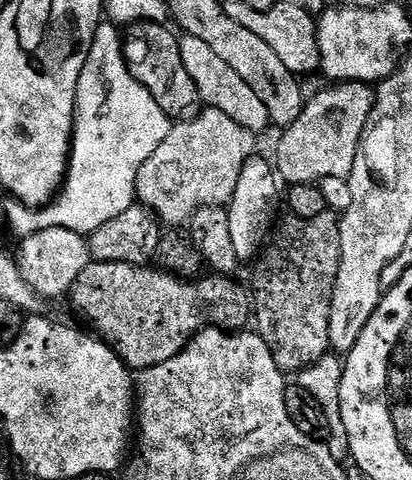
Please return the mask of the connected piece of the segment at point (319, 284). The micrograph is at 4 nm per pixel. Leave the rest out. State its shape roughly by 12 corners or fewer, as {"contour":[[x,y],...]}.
{"contour":[[339,215],[287,217],[253,263],[256,332],[297,375],[330,350]]}

